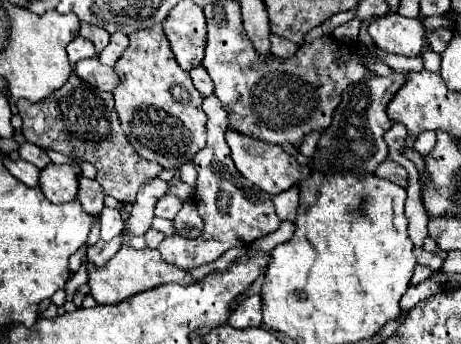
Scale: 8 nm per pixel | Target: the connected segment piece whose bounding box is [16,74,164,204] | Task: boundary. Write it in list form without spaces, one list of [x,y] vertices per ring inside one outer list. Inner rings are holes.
[[[72,74],[70,80],[44,102],[32,104],[28,100],[18,100],[16,108],[24,122],[22,136],[28,142],[34,142],[42,150],[54,150],[64,156],[90,162],[98,170],[96,178],[102,190],[120,202],[130,204],[136,200],[138,188],[164,170],[160,164],[148,162],[136,154],[122,130],[112,94],[86,84],[76,74]]]

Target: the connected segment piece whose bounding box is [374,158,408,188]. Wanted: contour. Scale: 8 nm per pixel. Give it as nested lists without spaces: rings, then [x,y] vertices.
[[[386,158],[384,162],[380,162],[380,166],[376,168],[374,174],[384,178],[384,180],[390,180],[390,182],[402,186],[402,188],[408,186],[408,174],[406,174],[406,170],[398,162],[394,162],[392,158]]]

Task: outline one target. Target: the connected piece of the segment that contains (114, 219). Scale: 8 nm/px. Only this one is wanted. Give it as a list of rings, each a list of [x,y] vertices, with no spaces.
[[[106,206],[100,212],[100,230],[102,230],[102,234],[100,234],[102,240],[112,240],[112,238],[120,236],[124,230],[124,220],[120,216],[120,210]]]

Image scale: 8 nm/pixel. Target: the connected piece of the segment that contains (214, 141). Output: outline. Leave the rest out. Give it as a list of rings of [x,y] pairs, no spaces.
[[[210,94],[204,98],[202,110],[208,116],[208,124],[206,124],[208,142],[194,156],[194,166],[198,170],[194,204],[198,208],[198,214],[204,220],[204,232],[200,238],[196,239],[186,239],[178,235],[166,236],[158,246],[158,252],[162,254],[162,258],[168,264],[174,264],[188,272],[198,266],[218,260],[226,250],[230,250],[234,246],[248,248],[258,238],[268,236],[280,228],[280,218],[276,218],[276,208],[272,206],[272,196],[264,194],[264,190],[260,190],[258,186],[252,186],[252,182],[248,182],[236,170],[236,166],[230,158],[230,148],[224,140],[224,134],[228,128],[226,108],[214,94]]]

